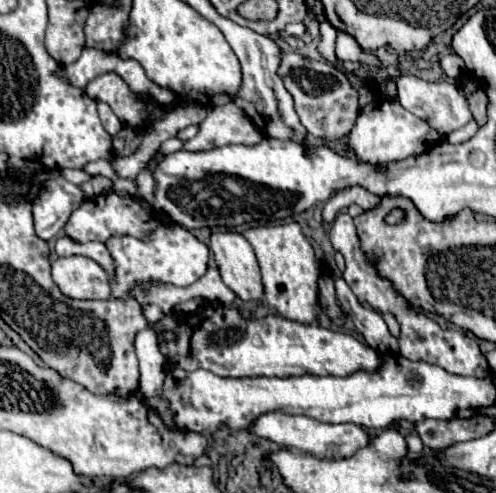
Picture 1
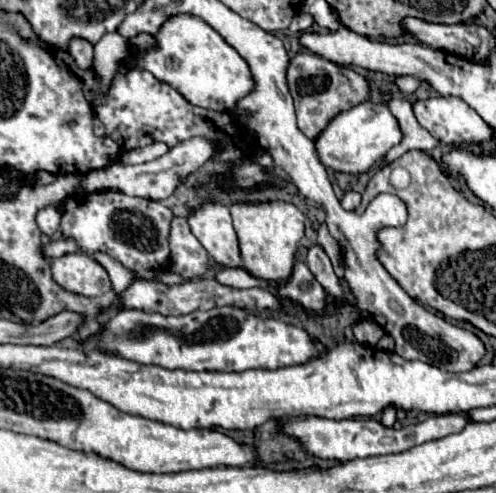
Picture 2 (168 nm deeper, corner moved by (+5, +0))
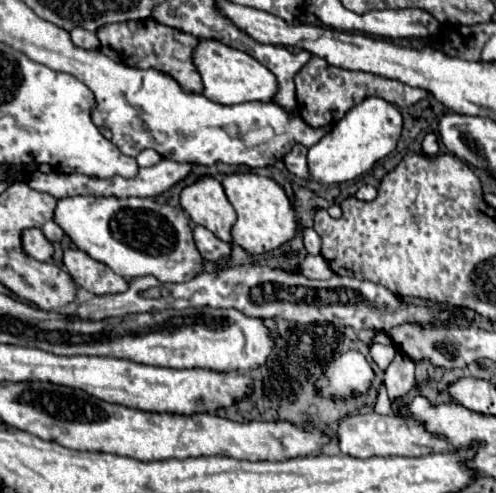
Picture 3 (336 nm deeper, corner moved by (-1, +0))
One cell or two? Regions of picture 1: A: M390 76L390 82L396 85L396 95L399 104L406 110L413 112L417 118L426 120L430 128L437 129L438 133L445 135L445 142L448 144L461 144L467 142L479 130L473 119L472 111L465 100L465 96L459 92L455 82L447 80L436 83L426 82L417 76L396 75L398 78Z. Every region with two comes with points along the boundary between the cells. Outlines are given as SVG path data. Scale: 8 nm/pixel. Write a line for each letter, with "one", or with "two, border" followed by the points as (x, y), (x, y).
A: two, border (473, 119), (459, 127), (445, 135)

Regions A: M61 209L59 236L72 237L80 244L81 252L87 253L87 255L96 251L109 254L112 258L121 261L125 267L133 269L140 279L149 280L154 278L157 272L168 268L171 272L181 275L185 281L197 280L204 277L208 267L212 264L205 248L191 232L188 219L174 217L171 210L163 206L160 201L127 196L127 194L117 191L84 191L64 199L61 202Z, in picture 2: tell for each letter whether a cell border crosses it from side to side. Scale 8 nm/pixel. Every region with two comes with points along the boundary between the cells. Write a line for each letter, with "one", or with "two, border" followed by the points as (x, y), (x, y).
A: two, border (173, 216), (169, 221), (167, 236), (167, 267)

